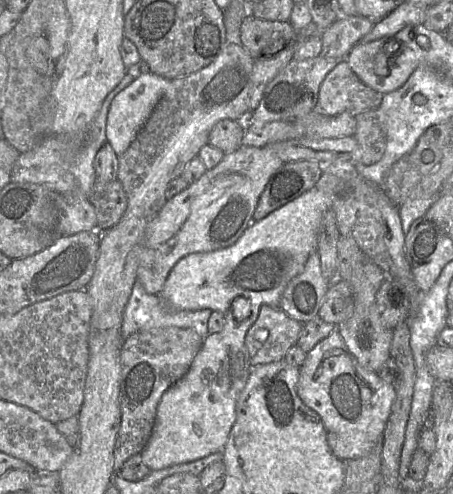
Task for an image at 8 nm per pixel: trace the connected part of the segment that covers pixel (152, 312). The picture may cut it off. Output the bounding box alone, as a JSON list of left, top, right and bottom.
[121,280,212,340]

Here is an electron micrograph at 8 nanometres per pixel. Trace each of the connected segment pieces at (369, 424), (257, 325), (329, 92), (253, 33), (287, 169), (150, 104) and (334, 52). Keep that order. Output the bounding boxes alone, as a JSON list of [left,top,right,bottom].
[[297,328,396,461],[245,305,302,368],[315,60,383,116],[240,15,297,60],[253,161,322,221],[106,72,170,156],[320,15,375,58]]

